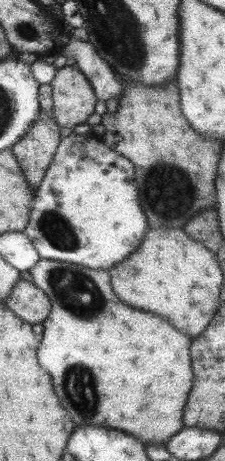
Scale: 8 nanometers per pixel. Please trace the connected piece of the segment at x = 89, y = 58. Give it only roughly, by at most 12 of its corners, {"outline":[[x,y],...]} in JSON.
{"outline":[[70,36],[60,55],[87,79],[96,100],[119,100],[124,85],[88,41]]}

